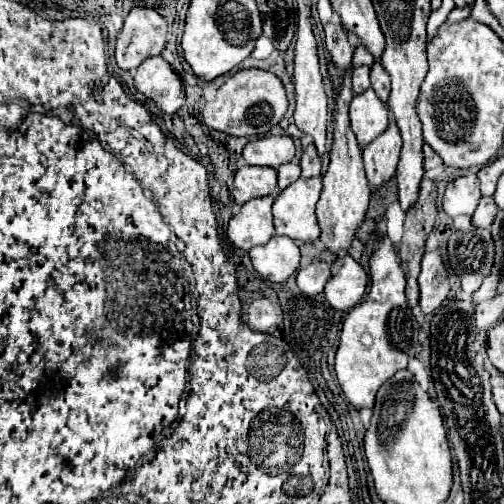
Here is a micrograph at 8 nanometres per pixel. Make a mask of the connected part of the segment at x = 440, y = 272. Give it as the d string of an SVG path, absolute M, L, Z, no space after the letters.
M425 252L421 262L419 274L419 288L421 288L421 312L431 314L441 306L441 302L449 294L449 274L441 260L439 252Z

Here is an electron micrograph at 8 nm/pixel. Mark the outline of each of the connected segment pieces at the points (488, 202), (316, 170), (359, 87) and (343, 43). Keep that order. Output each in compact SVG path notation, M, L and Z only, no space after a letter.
M483 196L475 214L473 214L473 226L475 228L489 228L497 216L497 204L493 200L493 196Z
M309 144L303 150L299 164L301 164L301 170L303 170L301 172L303 178L313 178L313 176L321 174L321 158L319 158L319 154L317 154L317 150L315 150L313 144Z
M359 66L359 68L353 68L353 92L359 94L359 92L365 92L371 84L369 84L369 66Z
M327 22L325 24L325 44L327 44L327 50L329 50L335 66L345 72L349 68L353 52L355 52L355 46L351 46L345 28L341 28L341 24L337 24L337 22Z

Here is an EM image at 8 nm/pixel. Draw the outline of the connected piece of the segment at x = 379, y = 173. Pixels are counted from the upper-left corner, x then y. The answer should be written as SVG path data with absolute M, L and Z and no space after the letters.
M389 116L387 130L381 136L377 136L369 146L363 148L365 172L367 172L367 180L373 188L379 188L381 184L389 182L395 176L399 152L401 152L399 128L397 128L393 116Z

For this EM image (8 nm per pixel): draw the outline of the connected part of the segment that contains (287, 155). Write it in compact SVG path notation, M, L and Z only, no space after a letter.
M265 136L249 142L243 148L243 158L251 166L273 166L279 168L291 162L295 156L295 144L289 136Z

